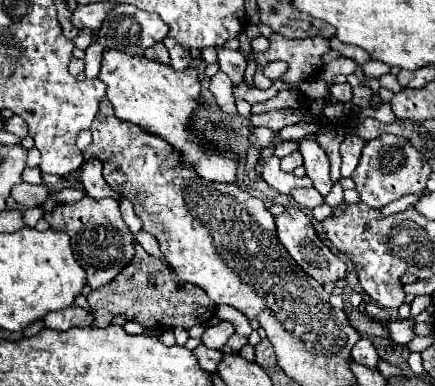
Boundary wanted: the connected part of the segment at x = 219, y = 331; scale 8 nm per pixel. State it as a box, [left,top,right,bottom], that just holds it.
[202,320,234,350]

